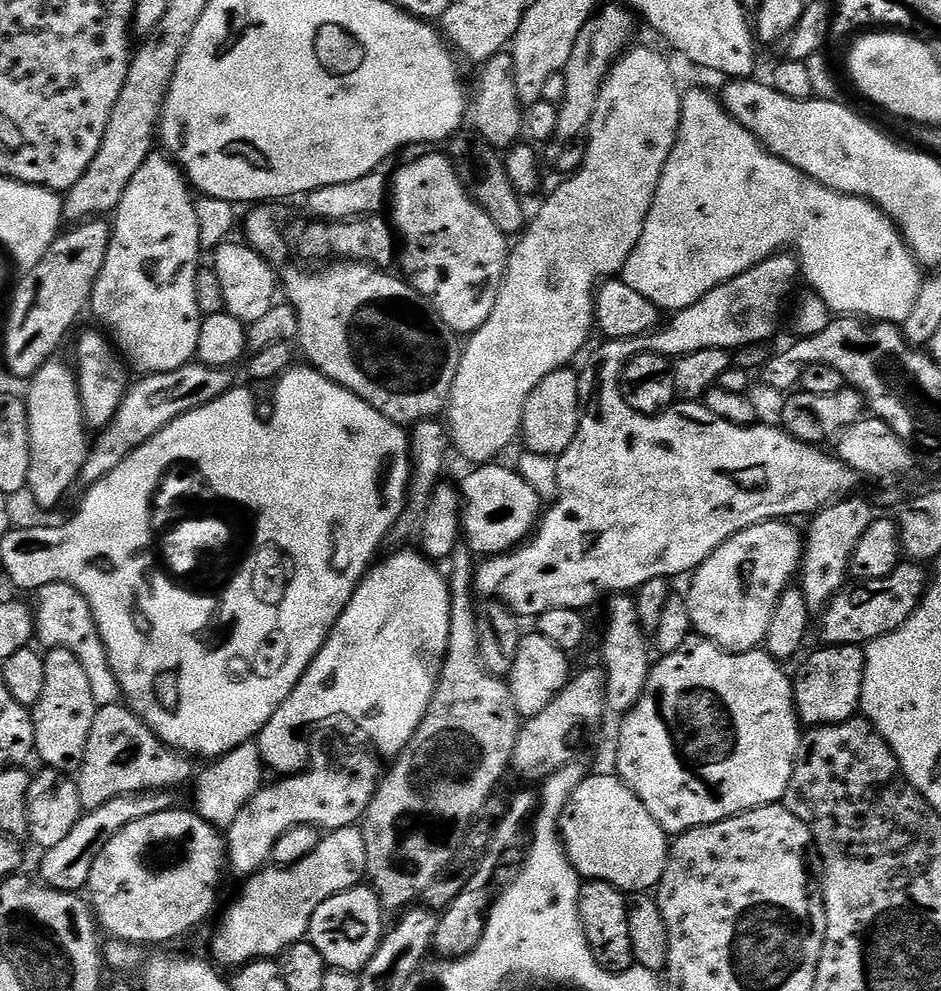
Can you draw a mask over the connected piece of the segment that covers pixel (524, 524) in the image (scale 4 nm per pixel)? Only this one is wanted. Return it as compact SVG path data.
M500 462L481 464L462 483L462 532L469 549L481 552L481 557L491 558L507 554L531 537L542 515L542 502L532 487L511 467L503 468Z

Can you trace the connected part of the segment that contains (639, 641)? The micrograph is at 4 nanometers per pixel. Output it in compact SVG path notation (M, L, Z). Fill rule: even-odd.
M612 594L607 600L608 621L604 624L604 641L600 644L600 656L604 659L604 703L611 715L613 712L616 718L623 718L636 705L638 698L642 698L642 690L646 690L648 676L652 673L654 656L650 651L649 637L640 625L635 599L628 594Z

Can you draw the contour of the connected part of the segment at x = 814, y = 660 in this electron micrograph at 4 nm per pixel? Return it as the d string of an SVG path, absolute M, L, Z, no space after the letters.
M837 644L819 650L821 652L814 653L794 676L796 714L804 726L841 724L860 712L865 649L855 644Z

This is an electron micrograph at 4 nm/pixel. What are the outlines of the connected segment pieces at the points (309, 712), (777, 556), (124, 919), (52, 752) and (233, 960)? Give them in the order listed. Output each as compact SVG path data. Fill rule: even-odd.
M399 550L385 556L384 561L381 559L379 562L373 563L372 567L364 573L364 579L354 590L346 610L342 610L338 622L332 628L332 633L326 638L326 642L322 646L322 650L316 655L314 662L310 662L306 674L298 682L298 686L294 686L294 690L288 695L286 702L282 702L282 706L274 714L274 718L270 718L268 725L260 731L258 737L260 757L271 771L273 768L276 772L275 775L296 776L302 773L312 773L316 768L316 760L322 760L322 758L342 762L344 758L364 756L374 765L374 780L372 780L372 792L374 794L377 792L378 784L383 779L383 764L385 762L382 755L389 756L389 758L399 756L404 747L412 740L413 734L418 730L418 726L432 701L432 695L436 689L436 679L440 676L440 667L444 665L444 655L448 649L448 639L450 638L450 602L452 601L452 594L448 591L448 581L445 573L441 569L439 572L436 569L439 567L429 560L423 552L419 550Z
M767 520L734 534L691 573L692 589L686 592L686 603L693 629L725 652L751 652L763 645L770 618L774 618L782 594L797 579L804 545L801 533L799 536L788 524L791 523L784 520Z
M194 810L159 812L130 822L126 830L110 838L106 850L98 854L94 870L90 870L86 896L99 927L103 931L105 928L109 937L125 940L127 944L164 946L167 940L176 940L198 927L211 914L220 888L220 871L225 868L226 840L221 829L203 820Z
M53 648L44 656L46 682L42 689L42 698L38 698L36 707L31 709L35 755L40 756L40 764L65 774L72 774L80 767L86 754L86 742L94 726L96 703L90 678L82 670L82 662L74 658L68 650Z
M356 826L331 829L302 862L284 867L268 866L247 877L245 884L248 885L225 910L216 928L211 959L217 965L235 969L253 960L279 957L291 944L301 943L307 937L310 918L314 918L314 910L318 910L326 898L357 887L365 879L367 870L363 831Z

